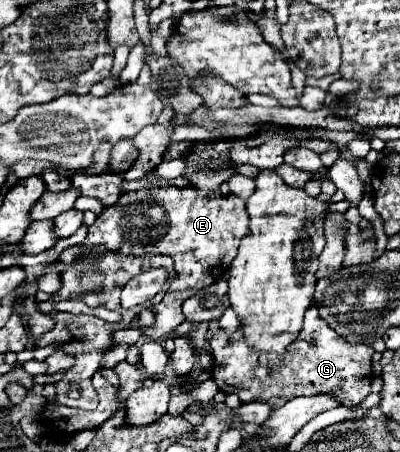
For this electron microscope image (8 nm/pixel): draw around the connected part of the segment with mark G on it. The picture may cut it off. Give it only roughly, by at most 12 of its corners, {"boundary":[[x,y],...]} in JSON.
{"boundary":[[315,307],[285,355],[255,353],[241,329],[211,337],[213,381],[273,409],[331,393],[357,407],[373,375]]}

